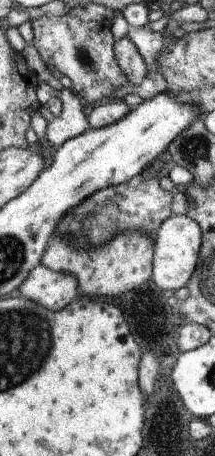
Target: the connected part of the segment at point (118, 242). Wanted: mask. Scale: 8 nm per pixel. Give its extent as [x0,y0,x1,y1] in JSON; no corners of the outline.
[41,229,153,298]

